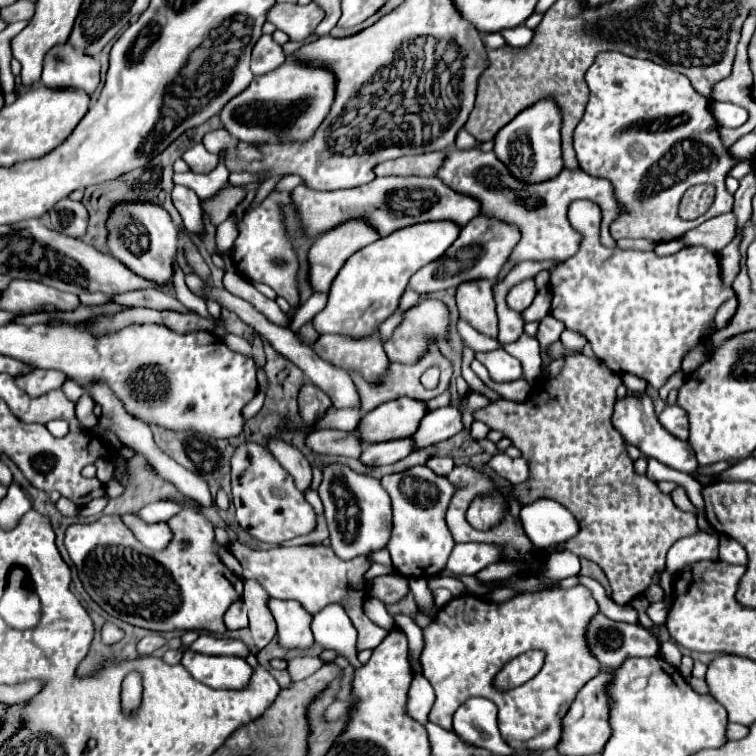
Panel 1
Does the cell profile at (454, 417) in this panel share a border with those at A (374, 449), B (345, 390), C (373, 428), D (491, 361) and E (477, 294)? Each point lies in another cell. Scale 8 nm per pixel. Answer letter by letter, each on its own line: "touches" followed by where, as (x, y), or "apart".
A: touches (414, 442)
B: apart
C: touches (419, 423)
D: apart
E: apart

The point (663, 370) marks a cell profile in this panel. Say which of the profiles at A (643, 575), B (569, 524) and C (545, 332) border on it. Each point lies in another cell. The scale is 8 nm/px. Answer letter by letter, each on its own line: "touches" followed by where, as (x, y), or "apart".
A: touches (610, 369)
B: apart
C: touches (557, 319)

